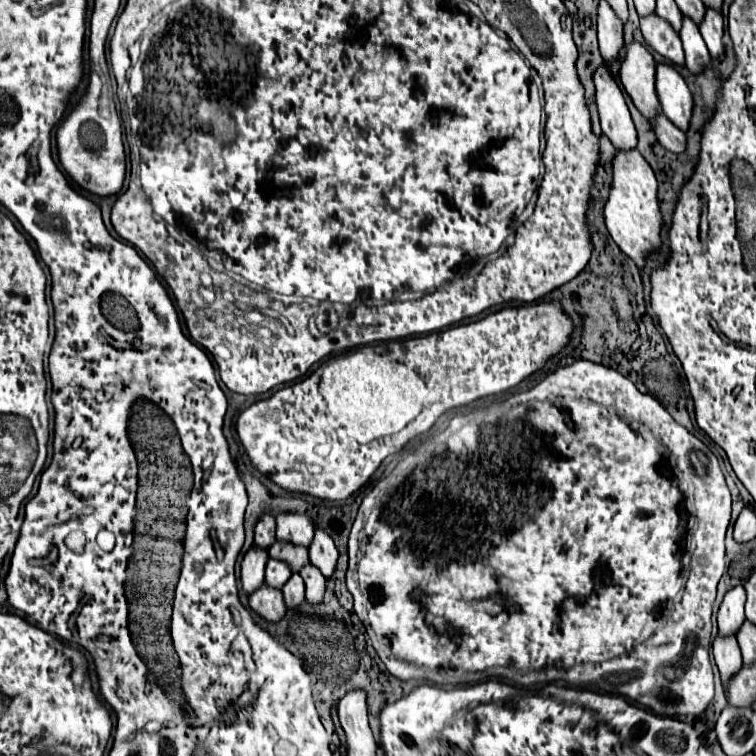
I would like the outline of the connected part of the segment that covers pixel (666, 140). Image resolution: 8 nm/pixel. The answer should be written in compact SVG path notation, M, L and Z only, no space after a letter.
M657 114L653 118L653 130L655 130L655 136L659 140L659 144L669 150L669 152L683 152L685 150L685 134L683 130L679 130L665 114Z

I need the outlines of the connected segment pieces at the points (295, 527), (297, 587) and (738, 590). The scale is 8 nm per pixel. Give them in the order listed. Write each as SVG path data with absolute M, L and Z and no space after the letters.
M279 512L277 514L277 538L293 544L309 546L313 538L313 522L309 514Z
M291 574L291 578L285 582L285 586L281 590L283 590L285 604L289 608L295 608L305 600L305 582L299 574Z
M739 584L739 586L727 590L727 594L719 606L719 612L717 612L717 622L719 622L721 634L735 634L739 630L739 626L745 620L743 606L745 606L745 588Z

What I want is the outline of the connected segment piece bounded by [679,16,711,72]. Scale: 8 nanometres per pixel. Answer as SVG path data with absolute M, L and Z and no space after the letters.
M683 16L683 26L681 26L681 32L679 32L681 40L683 40L683 50L685 50L685 64L687 68L691 68L693 72L701 70L701 68L707 68L711 64L711 56L709 56L709 50L699 34L699 26Z

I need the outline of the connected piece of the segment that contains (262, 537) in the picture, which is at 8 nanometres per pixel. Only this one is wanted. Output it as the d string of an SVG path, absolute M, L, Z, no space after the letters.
M263 514L255 526L255 546L269 548L275 542L275 516Z

